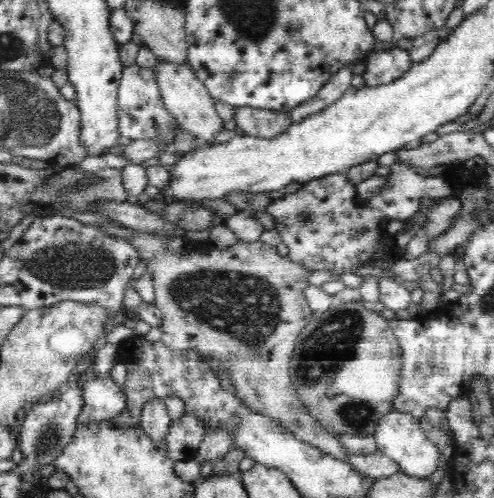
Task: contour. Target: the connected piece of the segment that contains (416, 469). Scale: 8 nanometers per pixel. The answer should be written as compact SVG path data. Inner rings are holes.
M393 408L390 414L384 416L372 436L376 439L377 451L388 456L397 464L401 473L411 478L428 479L437 470L441 461L438 447L428 440L416 418L408 413L398 412Z

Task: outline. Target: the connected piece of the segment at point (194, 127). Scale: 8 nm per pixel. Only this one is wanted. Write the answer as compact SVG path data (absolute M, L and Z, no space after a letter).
M158 58L156 68L157 86L161 92L161 98L168 112L178 120L178 126L189 134L196 136L201 144L212 145L214 136L224 130L223 120L216 111L216 98L214 98L205 87L205 84L196 76L189 64L170 62Z

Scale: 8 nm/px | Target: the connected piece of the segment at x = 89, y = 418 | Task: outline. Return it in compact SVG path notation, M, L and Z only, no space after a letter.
M90 376L82 388L82 413L78 426L88 423L106 422L118 416L127 404L126 394L112 377Z

